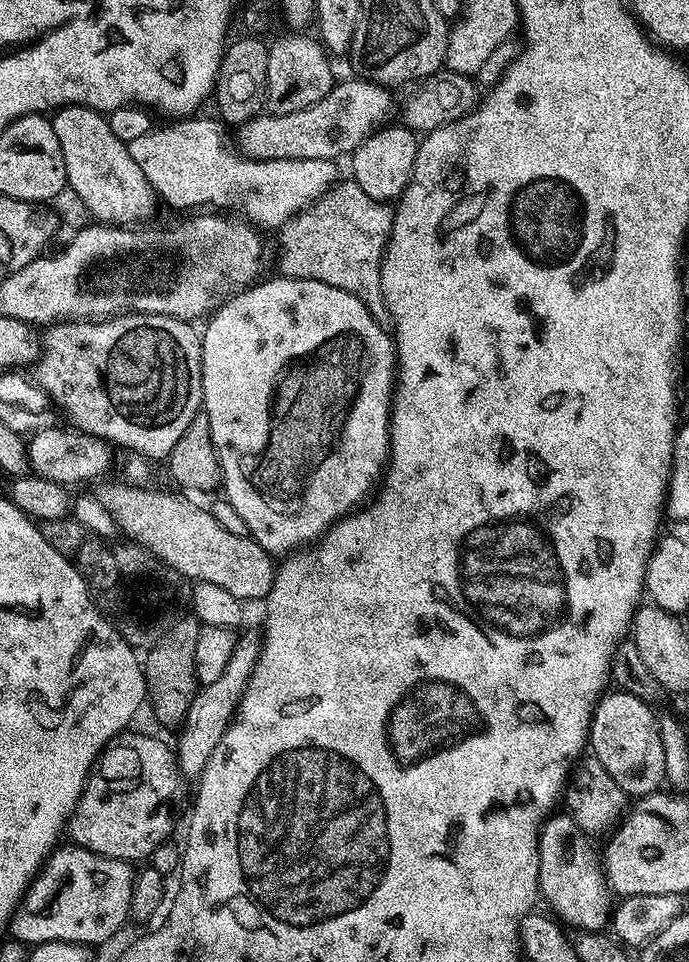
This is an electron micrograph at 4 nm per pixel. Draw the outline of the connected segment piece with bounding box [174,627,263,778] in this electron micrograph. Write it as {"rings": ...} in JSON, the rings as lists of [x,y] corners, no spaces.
{"rings":[[[256,628],[237,635],[234,654],[230,654],[230,662],[226,662],[226,671],[216,681],[203,685],[190,702],[184,723],[179,729],[180,741],[174,744],[176,761],[180,763],[180,775],[185,778],[200,778],[207,770],[211,755],[222,742],[222,734],[226,734],[226,730],[232,725],[239,706],[244,701],[244,692],[255,674],[263,643],[263,631]]]}

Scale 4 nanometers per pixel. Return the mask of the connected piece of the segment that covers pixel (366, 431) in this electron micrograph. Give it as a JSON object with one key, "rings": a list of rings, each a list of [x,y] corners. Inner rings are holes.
{"rings":[[[277,275],[277,276],[276,276],[276,277],[275,277],[275,279],[276,279],[276,280],[267,280],[267,278],[264,278],[264,279],[261,279],[261,280],[260,280],[260,281],[259,281],[259,282],[257,282],[257,283],[255,283],[255,284],[253,284],[253,285],[252,285],[252,287],[250,287],[250,288],[245,288],[245,289],[244,289],[244,291],[243,291],[243,292],[237,292],[237,293],[236,293],[236,295],[235,295],[235,296],[231,296],[231,297],[230,297],[230,299],[228,299],[228,300],[226,300],[226,301],[224,301],[224,303],[223,303],[223,304],[221,304],[221,305],[220,305],[220,307],[219,307],[219,308],[217,308],[217,309],[216,309],[216,311],[215,311],[215,312],[213,312],[213,313],[211,313],[211,316],[210,316],[210,319],[209,319],[209,320],[208,320],[208,321],[207,321],[207,323],[208,323],[208,322],[209,322],[209,324],[208,324],[208,325],[206,325],[206,326],[205,326],[205,328],[202,328],[202,339],[201,339],[201,342],[200,342],[200,373],[201,373],[201,374],[202,374],[202,390],[203,390],[203,391],[204,391],[204,402],[203,402],[203,405],[202,405],[202,410],[203,410],[203,412],[204,412],[204,413],[205,413],[205,414],[207,414],[207,415],[208,415],[208,421],[209,421],[209,422],[210,422],[210,434],[211,434],[211,435],[212,435],[212,441],[213,441],[213,442],[214,442],[214,446],[215,446],[215,447],[216,447],[216,453],[217,453],[217,454],[218,454],[218,462],[219,462],[219,463],[220,463],[220,475],[221,475],[221,477],[222,477],[222,492],[223,492],[223,495],[224,495],[224,496],[225,496],[225,497],[226,497],[226,499],[227,499],[227,500],[228,500],[228,502],[229,502],[229,504],[231,504],[231,506],[234,506],[234,508],[235,508],[235,509],[236,509],[236,510],[238,510],[238,515],[239,515],[239,517],[241,517],[241,518],[242,518],[242,519],[243,519],[243,521],[244,521],[244,522],[246,522],[246,526],[247,526],[247,527],[248,527],[248,535],[249,535],[249,536],[251,536],[251,537],[252,537],[252,539],[253,539],[253,540],[257,540],[257,541],[258,541],[258,542],[259,542],[259,544],[261,544],[261,546],[263,546],[263,547],[264,547],[264,549],[265,549],[265,550],[266,550],[266,551],[267,551],[267,552],[269,552],[269,553],[270,553],[270,554],[277,554],[277,553],[276,553],[276,552],[284,552],[284,553],[283,553],[283,554],[292,554],[292,553],[295,553],[295,552],[296,552],[296,551],[297,551],[297,550],[300,550],[300,549],[303,549],[303,548],[304,548],[304,547],[305,547],[305,546],[308,546],[308,545],[304,545],[304,546],[303,546],[303,544],[308,544],[308,543],[310,543],[310,542],[311,542],[311,540],[314,540],[314,542],[316,542],[316,541],[319,541],[319,540],[320,540],[320,539],[321,539],[321,537],[323,537],[323,536],[324,536],[324,535],[325,535],[325,533],[327,533],[327,532],[328,532],[328,531],[329,531],[329,529],[330,529],[330,528],[332,528],[332,526],[333,526],[333,525],[334,525],[334,524],[336,524],[336,522],[337,522],[337,521],[342,521],[342,520],[344,520],[344,518],[345,518],[345,517],[347,517],[347,516],[348,516],[348,515],[349,515],[349,513],[351,513],[351,512],[352,512],[352,511],[353,511],[353,510],[356,510],[356,509],[359,509],[359,508],[360,508],[360,507],[361,507],[361,505],[363,505],[363,504],[364,504],[364,503],[362,503],[362,502],[363,502],[363,500],[364,500],[364,499],[366,499],[366,498],[367,498],[367,496],[368,496],[368,495],[370,495],[370,494],[371,494],[371,492],[372,492],[372,487],[374,487],[374,486],[375,486],[375,484],[376,484],[376,487],[377,487],[377,485],[379,485],[379,484],[380,484],[380,483],[381,483],[381,480],[382,480],[382,477],[383,477],[383,476],[384,476],[384,474],[385,474],[385,472],[386,472],[386,469],[387,469],[387,468],[388,468],[388,466],[389,466],[389,461],[390,461],[390,449],[391,449],[391,446],[392,446],[392,416],[393,416],[393,409],[394,409],[394,393],[395,393],[395,392],[396,392],[396,390],[397,390],[397,385],[398,385],[398,361],[397,361],[397,358],[396,358],[396,345],[395,345],[395,343],[394,343],[394,340],[393,340],[393,337],[392,337],[392,336],[391,336],[391,335],[389,335],[389,333],[388,333],[388,332],[387,332],[387,331],[386,331],[386,330],[385,330],[385,328],[383,328],[383,327],[382,327],[382,325],[380,325],[380,324],[379,324],[379,323],[378,323],[378,322],[377,322],[377,320],[375,320],[375,318],[374,318],[374,317],[373,317],[373,316],[372,316],[372,315],[371,315],[371,314],[370,314],[370,310],[366,310],[366,306],[365,306],[365,305],[364,305],[364,304],[363,304],[363,302],[362,302],[362,301],[361,301],[361,300],[359,300],[359,299],[358,299],[358,298],[357,298],[357,296],[355,296],[355,295],[354,295],[354,294],[350,294],[350,293],[349,293],[349,292],[347,292],[347,291],[346,291],[346,290],[338,290],[338,286],[326,286],[326,282],[318,282],[318,281],[317,281],[317,280],[295,280],[295,279],[294,279],[294,278],[290,278],[290,277],[289,277],[289,276],[281,276],[281,275]]]}

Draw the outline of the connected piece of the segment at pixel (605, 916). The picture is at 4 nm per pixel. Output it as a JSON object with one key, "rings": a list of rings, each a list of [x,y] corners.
{"rings":[[[549,815],[540,827],[540,896],[543,901],[545,899],[552,907],[557,908],[578,930],[607,929],[614,900],[610,895],[608,879],[604,877],[601,857],[597,849],[596,852],[592,849],[593,841],[585,836],[571,816],[556,815]]]}

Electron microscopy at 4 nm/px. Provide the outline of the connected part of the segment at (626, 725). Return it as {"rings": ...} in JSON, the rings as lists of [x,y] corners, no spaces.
{"rings":[[[608,690],[597,699],[592,712],[591,755],[606,766],[606,774],[610,774],[620,789],[632,798],[648,796],[665,783],[666,754],[662,754],[662,738],[656,725],[657,713],[652,712],[652,708],[649,701],[640,700],[634,694]]]}

